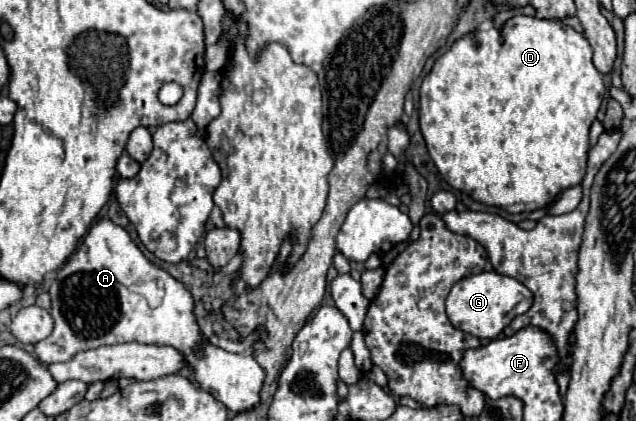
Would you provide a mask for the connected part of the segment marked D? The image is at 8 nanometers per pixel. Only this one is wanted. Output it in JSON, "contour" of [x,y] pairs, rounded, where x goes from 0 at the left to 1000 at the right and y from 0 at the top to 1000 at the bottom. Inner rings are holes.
{"contour":[[[807,40],[800,45],[788,69],[750,69],[725,93],[719,93],[690,140],[684,140],[678,169],[665,183],[665,197],[659,207],[659,292],[662,292],[662,316],[668,325],[675,373],[687,392],[690,411],[697,425],[722,454],[737,458],[747,477],[756,477],[763,487],[778,487],[788,492],[800,506],[822,506],[822,501],[838,501],[857,492],[863,477],[869,477],[882,454],[910,439],[920,397],[923,397],[923,349],[926,349],[926,302],[939,278],[939,264],[945,254],[948,226],[951,226],[951,202],[945,173],[936,164],[932,145],[932,116],[920,83],[907,78],[901,64],[885,59],[882,50],[869,45],[844,45],[844,40]]]}

